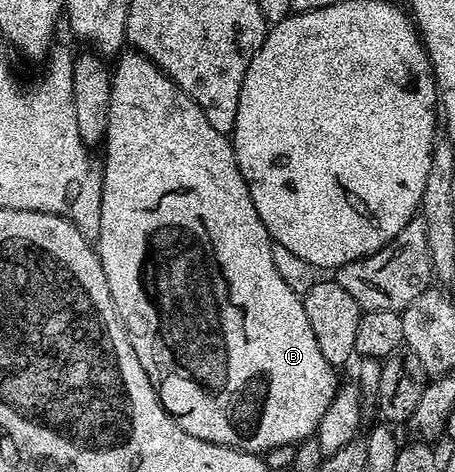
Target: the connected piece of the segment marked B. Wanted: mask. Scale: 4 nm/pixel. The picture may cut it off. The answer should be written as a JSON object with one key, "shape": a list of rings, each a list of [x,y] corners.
{"shape":[[[123,52],[118,55],[117,61],[119,63],[113,66],[111,70],[109,128],[107,129],[107,137],[105,139],[107,159],[101,162],[103,195],[101,196],[101,232],[97,239],[97,253],[101,264],[105,268],[105,280],[109,280],[109,292],[113,292],[113,304],[117,308],[119,319],[123,321],[127,335],[131,338],[133,352],[137,352],[137,360],[141,360],[141,368],[145,368],[145,372],[151,377],[152,382],[155,383],[159,392],[159,403],[169,411],[175,423],[182,430],[189,432],[189,436],[197,436],[197,440],[205,440],[218,446],[228,446],[234,450],[244,450],[246,454],[257,454],[260,456],[266,455],[267,451],[273,448],[295,446],[314,435],[316,428],[321,424],[321,416],[325,416],[325,410],[329,408],[329,404],[333,404],[333,396],[338,392],[341,385],[340,379],[335,379],[335,374],[337,374],[336,367],[331,366],[329,360],[325,360],[325,356],[321,356],[321,347],[317,344],[317,336],[313,336],[313,327],[309,324],[309,316],[305,316],[301,295],[293,292],[293,288],[289,288],[289,284],[285,284],[285,280],[281,280],[281,275],[277,273],[277,267],[273,264],[273,252],[271,251],[273,245],[271,233],[265,228],[261,216],[257,216],[257,208],[253,208],[253,196],[249,196],[249,188],[237,168],[232,139],[228,135],[217,132],[217,128],[213,128],[213,124],[209,124],[209,120],[205,120],[205,112],[201,112],[201,108],[196,102],[179,86],[175,85],[175,81],[168,74],[161,72],[161,68],[157,68],[157,64],[153,64],[151,58],[146,58],[145,55],[138,52],[127,53]]]}

